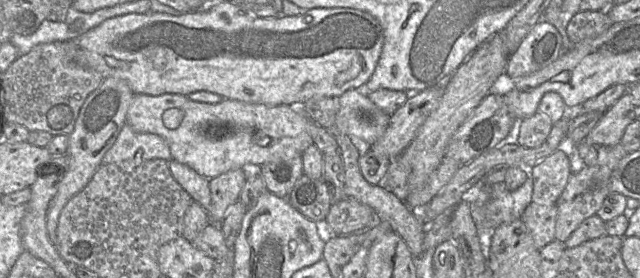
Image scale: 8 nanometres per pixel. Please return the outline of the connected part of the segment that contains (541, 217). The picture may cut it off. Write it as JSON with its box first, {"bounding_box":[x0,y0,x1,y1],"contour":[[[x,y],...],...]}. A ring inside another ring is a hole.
{"bounding_box":[520,201,557,250],"contour":[[[531,201],[520,219],[529,230],[536,248],[539,250],[555,240],[557,218],[556,205],[541,205]]]}

